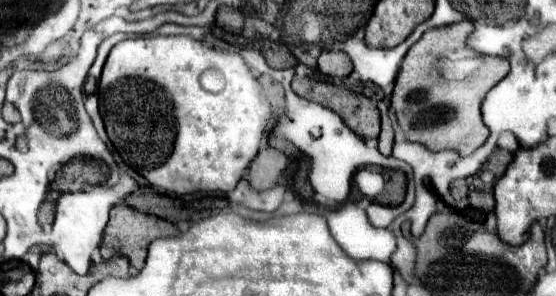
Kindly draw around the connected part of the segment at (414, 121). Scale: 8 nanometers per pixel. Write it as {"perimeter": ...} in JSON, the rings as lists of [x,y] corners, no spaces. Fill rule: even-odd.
{"perimeter":[[[464,19],[446,27],[428,29],[418,43],[414,43],[400,67],[396,77],[396,87],[392,93],[392,107],[396,109],[398,123],[408,141],[418,141],[432,151],[454,149],[460,155],[470,155],[488,139],[488,129],[482,123],[480,103],[484,95],[506,77],[510,65],[506,59],[496,57],[480,57],[472,49],[468,49],[466,37],[472,31],[472,21]],[[444,57],[468,57],[482,59],[482,65],[464,81],[448,81],[440,75],[440,59]]]}

